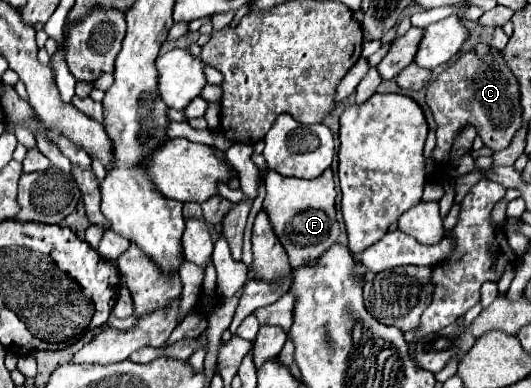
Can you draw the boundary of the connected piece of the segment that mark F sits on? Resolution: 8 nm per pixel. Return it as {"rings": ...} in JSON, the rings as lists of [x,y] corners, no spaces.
{"rings":[[[328,169],[318,179],[298,179],[284,177],[280,173],[268,171],[266,175],[266,199],[262,209],[268,213],[268,219],[290,255],[290,267],[300,267],[308,259],[318,259],[330,245],[338,241],[340,223],[336,219],[336,189],[334,175]]]}

